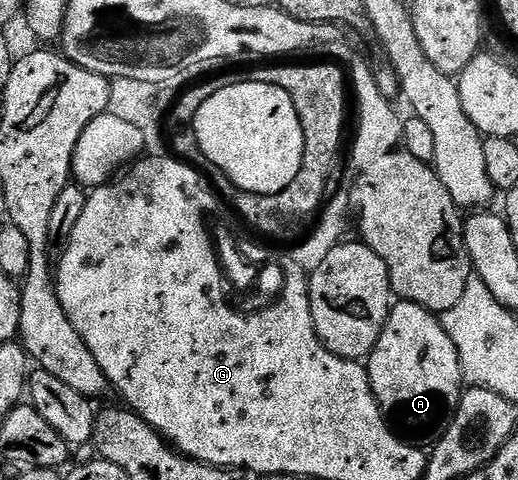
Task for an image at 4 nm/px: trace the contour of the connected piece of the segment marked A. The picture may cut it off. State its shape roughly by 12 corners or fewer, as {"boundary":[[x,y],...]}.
{"boundary":[[395,302],[365,368],[394,434],[434,447],[464,390],[445,322]]}

